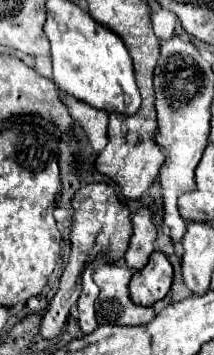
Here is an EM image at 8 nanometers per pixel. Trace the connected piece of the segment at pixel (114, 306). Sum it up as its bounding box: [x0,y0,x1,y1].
[93,264,155,326]

